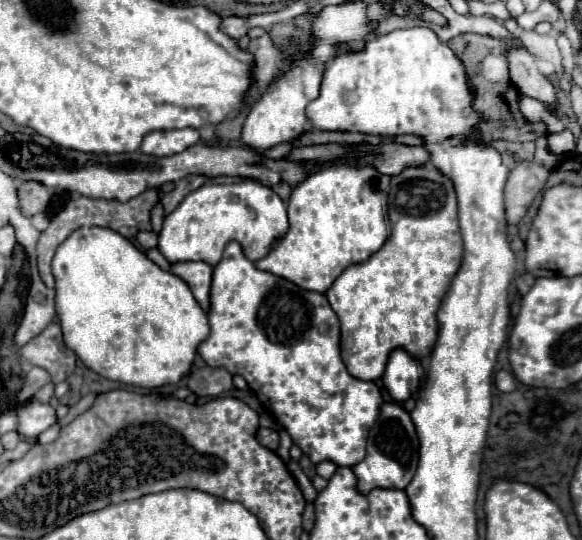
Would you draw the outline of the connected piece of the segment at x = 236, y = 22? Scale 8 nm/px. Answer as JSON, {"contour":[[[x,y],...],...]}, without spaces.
{"contour":[[[229,16],[229,18],[223,18],[221,32],[225,32],[227,36],[231,36],[231,38],[237,40],[237,38],[241,38],[241,36],[247,34],[247,24],[239,16]]]}

